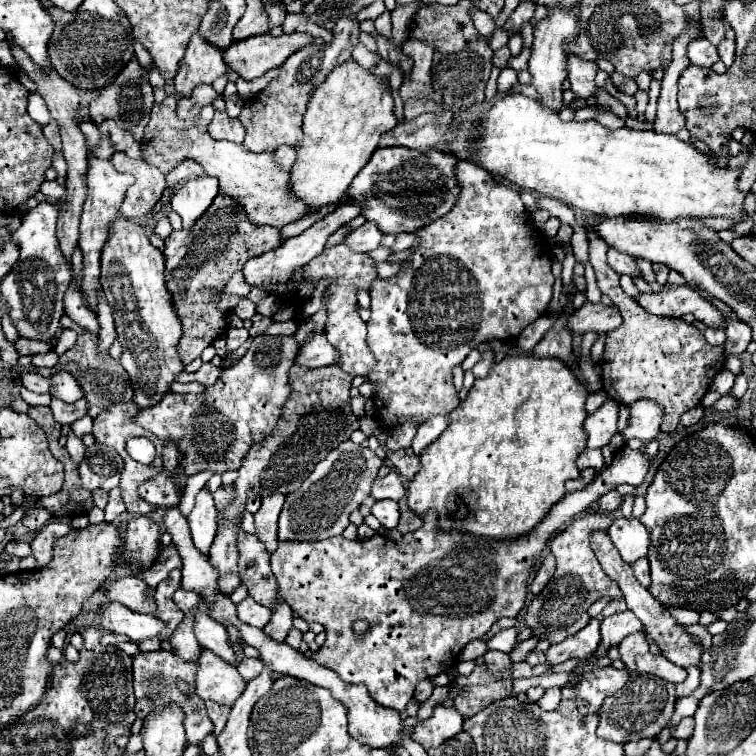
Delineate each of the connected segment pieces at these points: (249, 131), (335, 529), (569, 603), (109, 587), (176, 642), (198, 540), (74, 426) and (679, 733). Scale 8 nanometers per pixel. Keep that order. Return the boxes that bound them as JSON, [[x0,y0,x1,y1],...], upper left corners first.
[[238,17,360,153],[278,441,384,541],[526,513,622,643],[100,575,156,615],[170,615,200,661],[188,487,218,553],[70,414,93,437],[676,718,694,739]]

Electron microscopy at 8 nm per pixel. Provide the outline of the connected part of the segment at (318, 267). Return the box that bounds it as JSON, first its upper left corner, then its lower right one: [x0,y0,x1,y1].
[304,242,376,377]

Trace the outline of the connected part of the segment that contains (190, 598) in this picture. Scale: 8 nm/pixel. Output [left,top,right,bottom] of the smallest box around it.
[172,589,198,615]

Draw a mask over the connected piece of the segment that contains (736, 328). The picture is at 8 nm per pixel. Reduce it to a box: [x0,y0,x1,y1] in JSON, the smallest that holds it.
[721,311,752,355]

